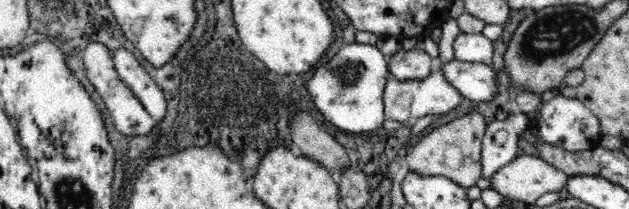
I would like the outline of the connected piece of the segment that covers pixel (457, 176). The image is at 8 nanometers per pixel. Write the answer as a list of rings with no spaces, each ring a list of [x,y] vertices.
[[[478,111],[434,129],[430,135],[422,137],[418,145],[410,147],[406,155],[410,171],[422,173],[422,175],[448,177],[454,183],[462,185],[464,189],[474,187],[482,177],[482,141],[484,141],[486,129],[488,127],[484,123],[484,117]]]

